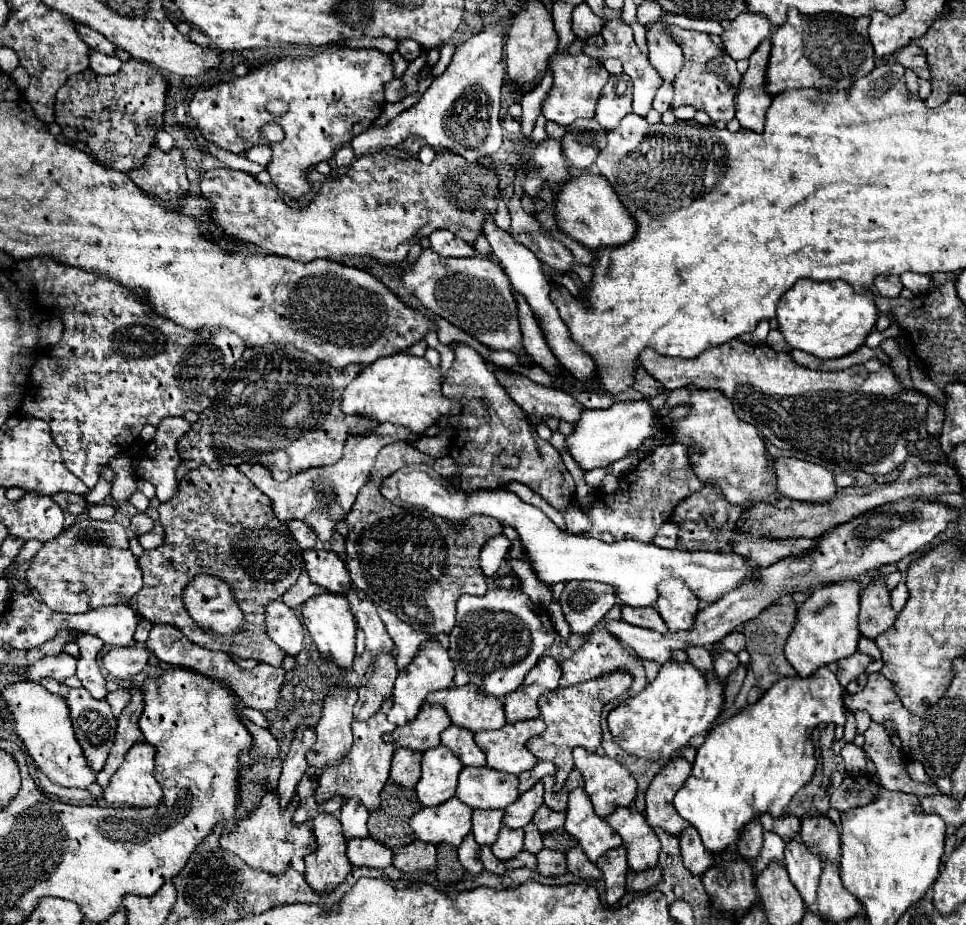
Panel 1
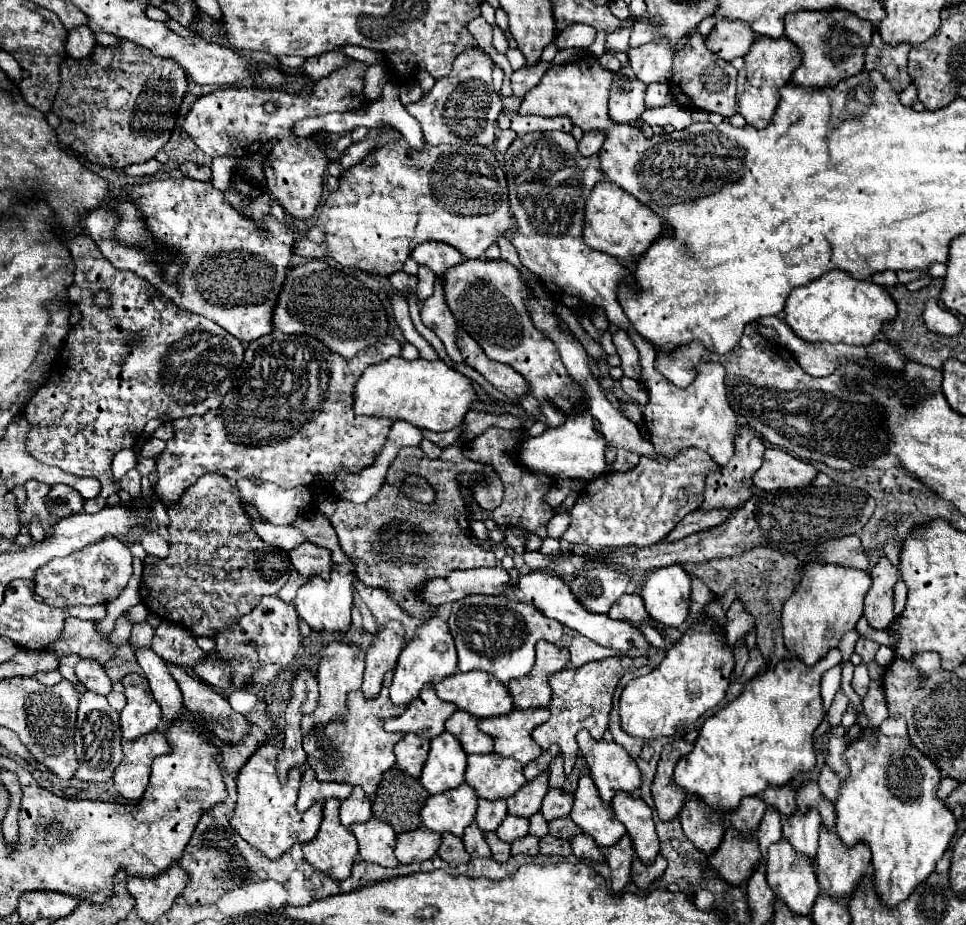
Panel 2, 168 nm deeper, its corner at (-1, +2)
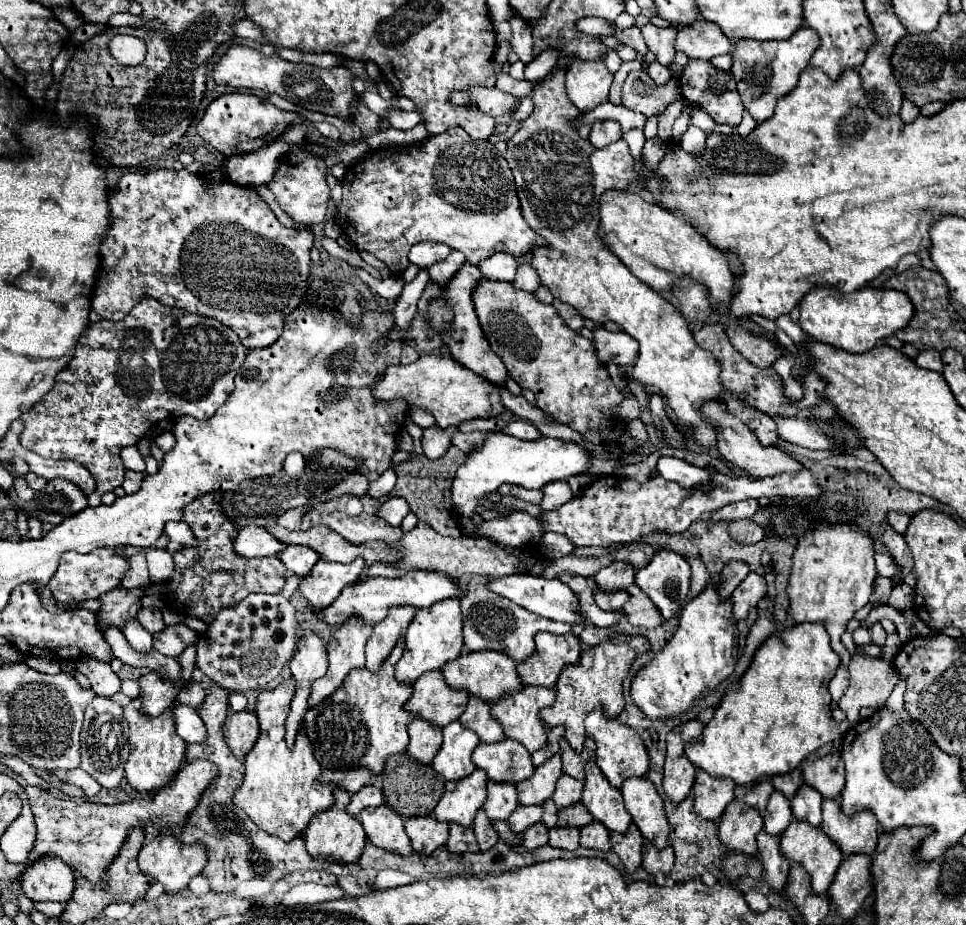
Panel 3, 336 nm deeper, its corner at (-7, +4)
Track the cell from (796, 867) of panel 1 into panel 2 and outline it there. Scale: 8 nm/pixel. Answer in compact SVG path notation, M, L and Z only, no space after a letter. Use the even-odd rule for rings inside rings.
M815 809L805 815L797 811L791 815L791 819L783 819L783 839L787 839L797 853L809 857L811 861L815 861L819 829L821 817L815 813Z

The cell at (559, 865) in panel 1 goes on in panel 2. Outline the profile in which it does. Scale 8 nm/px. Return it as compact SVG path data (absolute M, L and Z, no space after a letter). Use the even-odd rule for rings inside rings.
M543 837L539 841L539 853L545 857L551 857L551 855L569 857L571 855L571 843L563 841L563 839L555 839L555 837Z

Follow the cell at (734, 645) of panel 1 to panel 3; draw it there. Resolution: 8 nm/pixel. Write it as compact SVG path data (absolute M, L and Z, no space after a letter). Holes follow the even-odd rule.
M749 573L743 583L735 589L731 601L733 601L733 617L735 619L745 619L749 609L753 605L757 605L763 597L767 595L767 585L765 585L765 577L759 573Z

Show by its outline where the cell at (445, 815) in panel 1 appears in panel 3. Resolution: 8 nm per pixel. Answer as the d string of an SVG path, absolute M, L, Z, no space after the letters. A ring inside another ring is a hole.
M475 769L461 781L447 781L445 793L435 807L435 819L445 823L459 823L471 827L475 813L483 807L487 797L487 777L483 769Z

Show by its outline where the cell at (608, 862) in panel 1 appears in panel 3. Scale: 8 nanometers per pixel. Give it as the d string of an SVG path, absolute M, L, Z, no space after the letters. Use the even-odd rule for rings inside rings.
M635 823L629 825L627 833L611 833L613 851L621 857L627 873L633 873L641 865L643 843L645 843L645 839Z

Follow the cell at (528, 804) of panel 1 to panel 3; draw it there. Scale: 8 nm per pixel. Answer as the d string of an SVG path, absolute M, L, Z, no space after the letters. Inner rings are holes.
M561 751L539 765L533 777L527 777L517 785L521 805L543 805L555 791L555 783L561 777Z

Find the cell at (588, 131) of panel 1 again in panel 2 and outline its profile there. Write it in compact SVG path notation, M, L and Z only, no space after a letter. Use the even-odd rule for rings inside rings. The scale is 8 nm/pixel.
M587 131L587 133L583 135L583 139L579 141L577 149L579 149L579 153L581 153L583 157L591 157L591 155L599 153L603 141L605 141L605 135L603 135L601 131Z

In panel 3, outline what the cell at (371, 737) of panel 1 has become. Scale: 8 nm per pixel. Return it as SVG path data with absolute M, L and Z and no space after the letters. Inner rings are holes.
M401 635L395 649L391 651L391 655L385 659L385 663L381 665L381 669L377 673L369 673L367 669L353 669L353 673L349 673L349 679L343 681L341 689L337 689L333 695L329 695L325 701L313 705L307 715L305 715L305 723L307 723L307 735L309 741L313 743L315 749L315 759L321 763L321 767L325 769L355 769L355 767L369 767L375 775L383 773L385 767L385 759L393 753L401 753L407 749L407 741L409 741L409 733L407 733L407 723L413 717L413 713L405 711L403 705L407 703L407 699L411 697L413 689L411 685L401 685L401 681L395 679L395 663L399 661L399 657L403 655L405 649L405 637ZM343 715L343 721L339 719ZM359 721L367 727L367 731L359 731ZM343 737L343 739L339 739Z

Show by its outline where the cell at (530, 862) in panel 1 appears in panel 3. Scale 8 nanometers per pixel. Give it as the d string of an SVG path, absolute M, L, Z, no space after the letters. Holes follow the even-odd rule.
M539 821L539 823L535 823L535 825L531 825L525 833L523 833L523 845L527 847L527 849L537 849L537 847L541 847L541 845L545 845L547 843L547 827Z

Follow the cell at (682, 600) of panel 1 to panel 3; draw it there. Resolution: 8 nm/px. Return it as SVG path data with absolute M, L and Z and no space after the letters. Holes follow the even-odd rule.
M657 549L649 565L637 571L635 585L649 595L665 619L677 615L689 591L691 569L685 557L671 549Z

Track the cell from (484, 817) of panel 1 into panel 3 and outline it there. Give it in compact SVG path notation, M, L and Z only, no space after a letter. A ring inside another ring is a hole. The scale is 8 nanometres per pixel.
M489 781L489 791L487 791L487 801L483 805L485 813L489 819L507 819L515 807L517 807L517 789L515 785L497 785Z

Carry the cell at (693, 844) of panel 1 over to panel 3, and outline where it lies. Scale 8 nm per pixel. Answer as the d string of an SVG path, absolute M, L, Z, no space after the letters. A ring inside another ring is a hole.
M699 771L693 785L695 811L703 819L721 819L725 807L733 801L733 781L723 777L709 777L709 773Z

